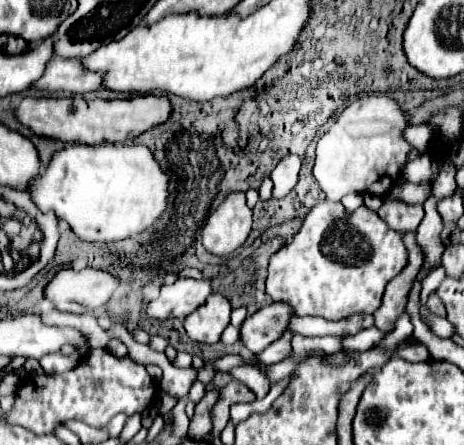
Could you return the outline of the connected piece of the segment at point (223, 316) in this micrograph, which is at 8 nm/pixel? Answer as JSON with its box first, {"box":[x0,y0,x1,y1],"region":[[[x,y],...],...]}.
{"box":[184,295,232,345],"region":[[[210,295],[208,303],[204,303],[186,317],[184,329],[192,341],[214,345],[220,341],[222,331],[228,327],[230,311],[232,307],[226,297]]]}

